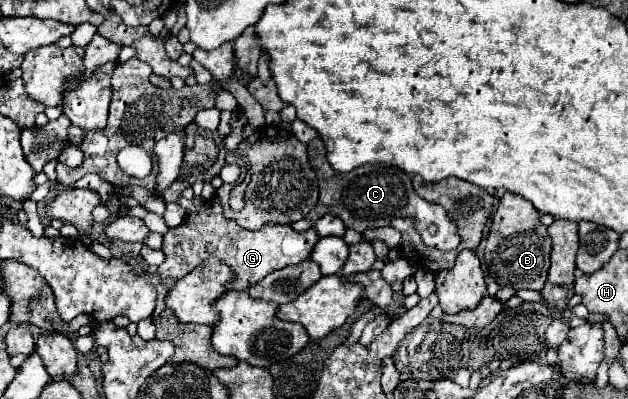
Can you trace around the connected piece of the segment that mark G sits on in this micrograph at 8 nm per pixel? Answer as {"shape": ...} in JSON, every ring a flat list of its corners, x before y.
{"shape":[[214,197,192,219,186,219,176,229,168,229,162,245,166,259,158,267,158,275,162,279,166,277,180,279,186,273,190,273,194,267,198,267,206,257,218,257,226,261,234,273,234,279,228,283,228,289,242,291,258,283,260,279,264,279,268,273,276,269,282,269,286,265,296,265,308,259,316,241,318,241,316,231,296,233,290,225,264,225,260,231,248,231,240,227,236,221,228,221,222,213,218,199]]}

